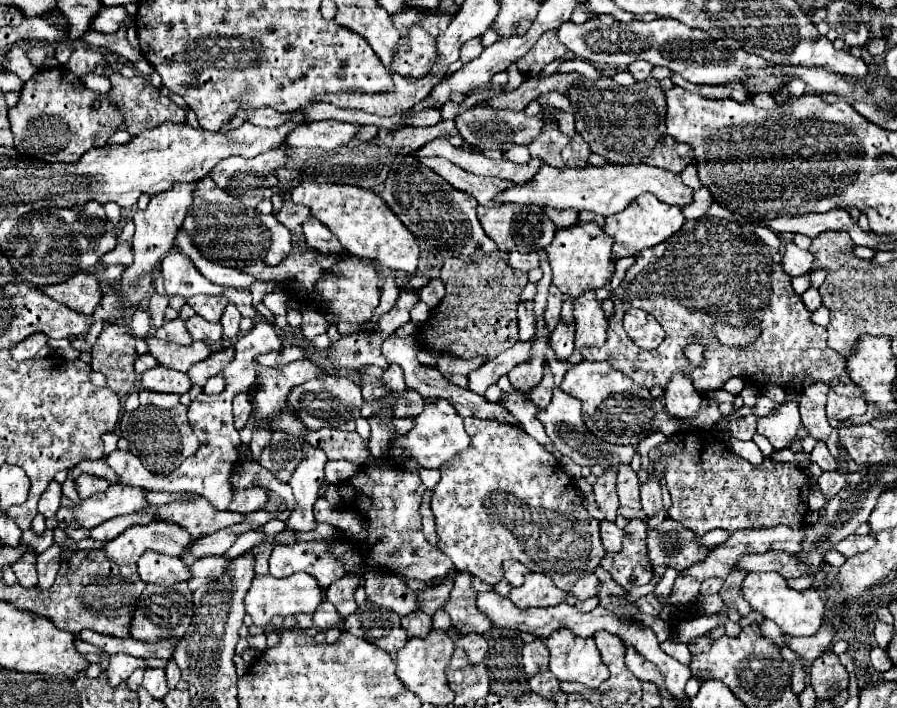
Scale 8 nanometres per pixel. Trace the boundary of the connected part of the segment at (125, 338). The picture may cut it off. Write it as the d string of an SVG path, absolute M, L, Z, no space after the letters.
M120 323L106 325L92 347L92 369L104 373L108 387L118 397L124 397L136 383L136 357L136 337L132 331Z

